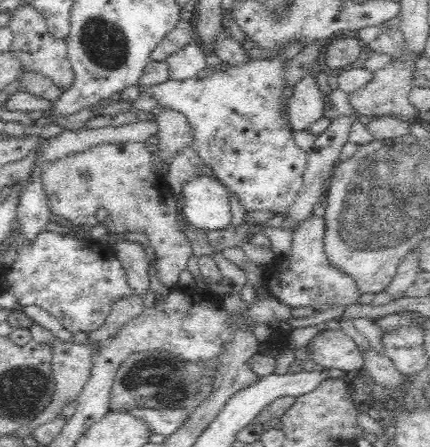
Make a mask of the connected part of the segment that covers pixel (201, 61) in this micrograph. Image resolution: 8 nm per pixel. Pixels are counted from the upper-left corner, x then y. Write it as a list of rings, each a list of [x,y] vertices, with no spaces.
[[[197,41],[188,44],[178,52],[174,52],[165,62],[169,67],[168,80],[175,82],[184,82],[197,78],[198,73],[207,67],[206,53],[204,48]]]

